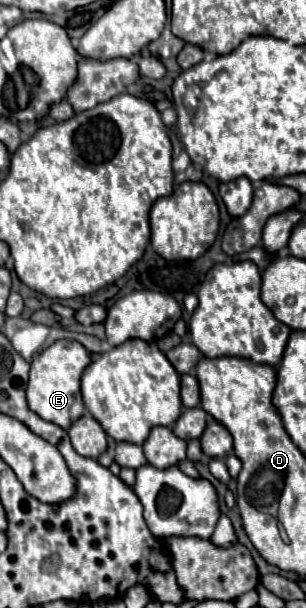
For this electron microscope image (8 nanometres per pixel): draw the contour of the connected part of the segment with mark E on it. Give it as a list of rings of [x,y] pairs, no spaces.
[[[59,340],[51,344],[47,350],[43,350],[41,354],[37,354],[31,362],[31,374],[27,384],[29,408],[35,414],[39,414],[43,420],[57,424],[63,430],[69,430],[69,426],[75,420],[79,420],[85,412],[79,382],[89,362],[91,362],[91,356],[79,342],[67,342],[67,340]]]

